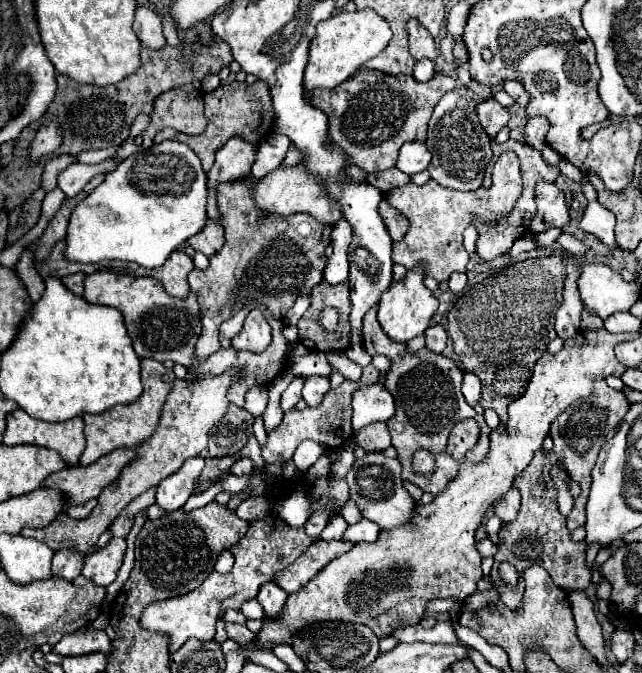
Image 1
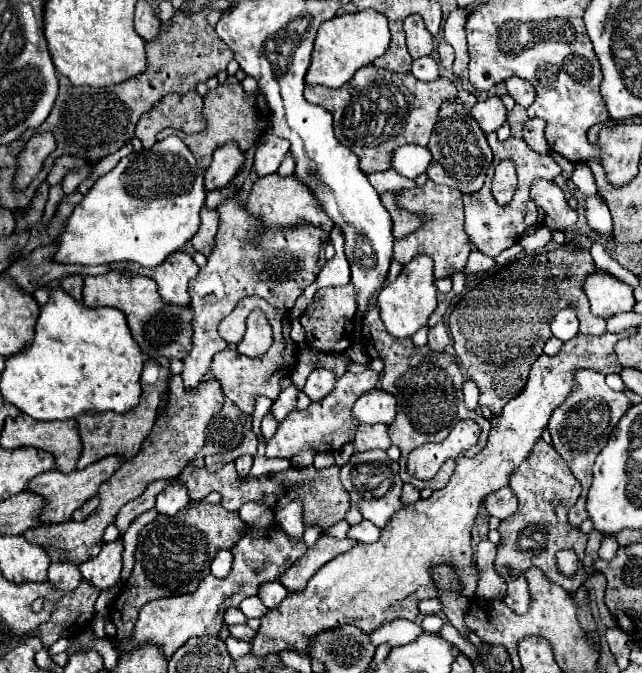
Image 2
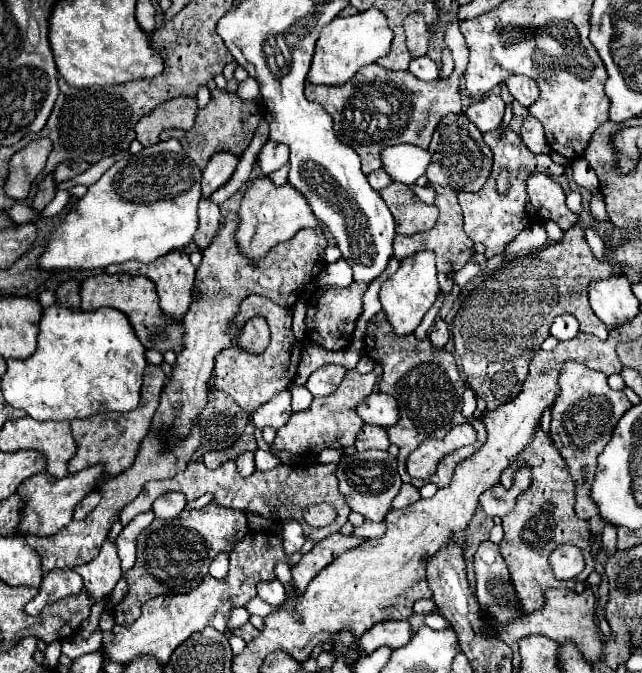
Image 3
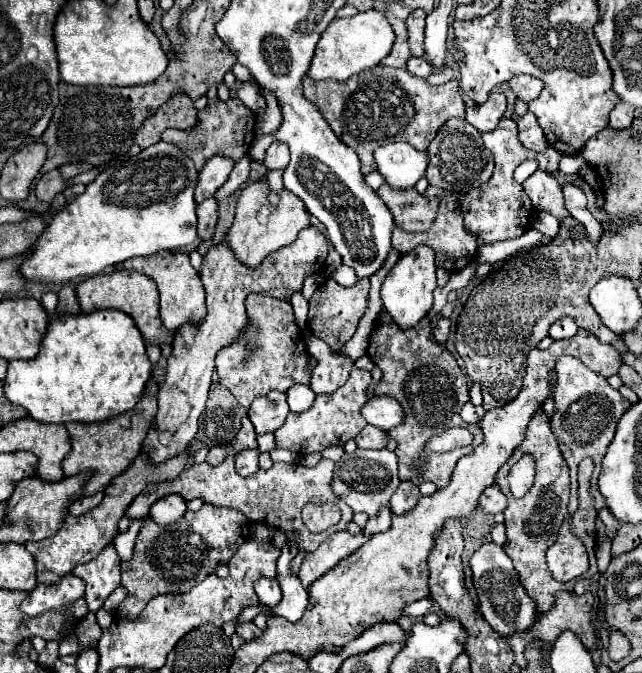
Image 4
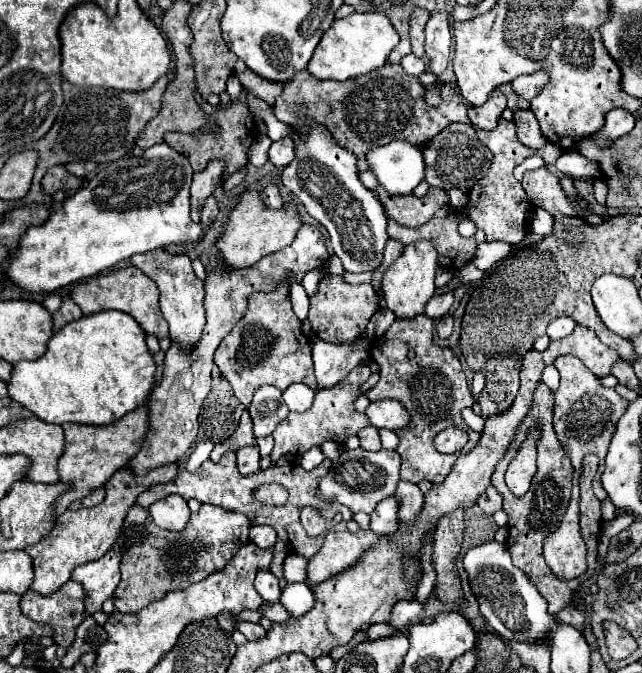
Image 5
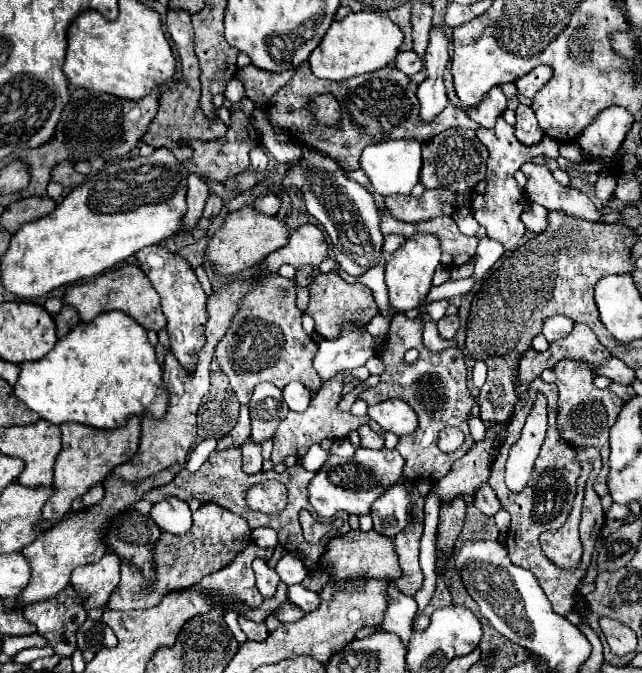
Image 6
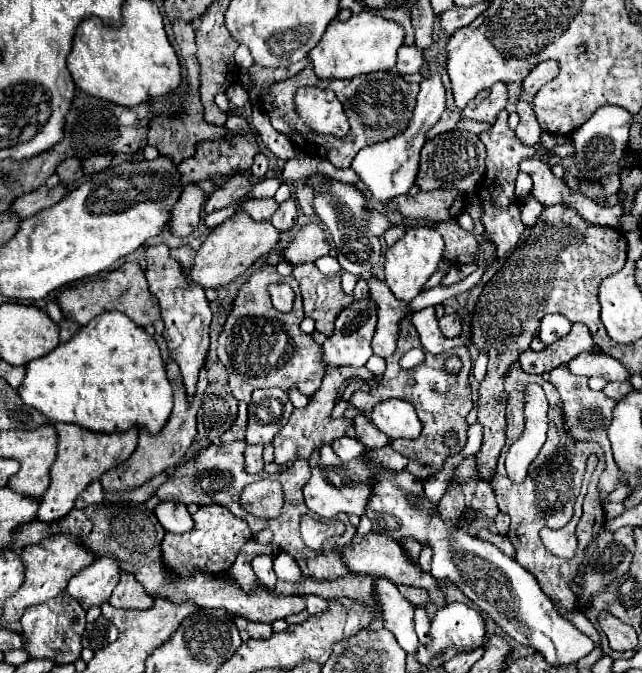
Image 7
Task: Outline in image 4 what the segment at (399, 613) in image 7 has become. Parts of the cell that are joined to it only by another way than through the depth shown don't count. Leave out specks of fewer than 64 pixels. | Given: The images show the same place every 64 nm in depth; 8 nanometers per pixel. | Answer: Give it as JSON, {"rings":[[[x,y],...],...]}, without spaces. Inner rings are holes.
{"rings":[[[422,598],[422,600],[416,600],[416,602],[408,604],[408,606],[404,606],[402,614],[404,614],[404,616],[418,618],[418,616],[424,616],[424,614],[428,614],[430,606],[432,606],[432,604],[430,604],[430,598]]]}

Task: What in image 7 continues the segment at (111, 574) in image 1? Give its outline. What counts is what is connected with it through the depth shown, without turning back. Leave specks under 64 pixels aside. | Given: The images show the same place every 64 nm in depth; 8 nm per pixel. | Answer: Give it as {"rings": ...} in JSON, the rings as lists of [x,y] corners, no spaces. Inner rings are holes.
{"rings":[[[96,558],[92,566],[86,566],[68,582],[68,594],[80,602],[84,610],[108,602],[112,590],[120,580],[118,562],[112,558]]]}

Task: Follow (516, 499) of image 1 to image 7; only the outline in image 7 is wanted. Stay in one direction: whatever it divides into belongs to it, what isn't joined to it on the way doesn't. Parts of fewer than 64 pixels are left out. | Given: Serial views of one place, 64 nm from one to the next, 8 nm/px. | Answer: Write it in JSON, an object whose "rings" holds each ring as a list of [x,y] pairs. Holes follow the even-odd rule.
{"rings":[[[478,480],[476,490],[474,490],[474,494],[472,494],[470,508],[472,508],[472,510],[482,512],[482,514],[484,514],[484,516],[488,516],[488,518],[494,518],[494,516],[500,512],[500,510],[498,510],[498,506],[496,506],[494,490],[492,490],[484,480]]]}

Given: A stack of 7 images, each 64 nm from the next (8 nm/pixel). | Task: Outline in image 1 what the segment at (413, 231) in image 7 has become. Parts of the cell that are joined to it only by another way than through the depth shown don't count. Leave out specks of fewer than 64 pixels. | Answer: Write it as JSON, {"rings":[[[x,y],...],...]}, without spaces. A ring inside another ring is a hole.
{"rings":[[[418,262],[412,270],[406,272],[406,276],[402,280],[394,282],[392,288],[388,288],[388,292],[384,292],[380,296],[378,322],[380,322],[382,330],[396,342],[408,342],[414,336],[422,334],[430,326],[430,318],[438,310],[438,298],[434,296],[432,290],[428,290],[424,286],[426,270],[428,270],[428,266],[424,262]]]}

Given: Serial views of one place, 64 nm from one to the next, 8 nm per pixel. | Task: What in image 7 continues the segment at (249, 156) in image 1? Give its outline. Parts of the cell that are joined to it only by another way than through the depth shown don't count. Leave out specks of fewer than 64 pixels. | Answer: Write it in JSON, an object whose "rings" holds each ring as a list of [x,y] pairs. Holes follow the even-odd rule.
{"rings":[[[188,184],[178,200],[178,204],[172,208],[168,230],[176,238],[184,238],[192,234],[192,230],[200,222],[200,210],[204,204],[204,192],[196,184]]]}

